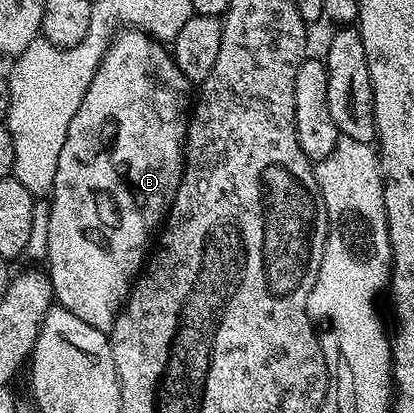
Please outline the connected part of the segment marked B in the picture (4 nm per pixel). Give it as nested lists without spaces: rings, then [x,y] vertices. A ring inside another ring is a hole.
[[[126,27],[107,44],[100,67],[94,73],[92,83],[84,95],[84,103],[80,103],[76,115],[72,115],[72,123],[68,123],[68,139],[64,139],[64,148],[60,151],[60,163],[56,163],[56,179],[50,201],[50,218],[48,219],[48,253],[45,260],[48,264],[50,263],[48,276],[54,288],[55,302],[61,308],[72,311],[72,315],[76,315],[76,319],[84,319],[84,323],[96,327],[101,333],[109,334],[114,320],[122,312],[122,306],[126,298],[130,296],[131,288],[147,260],[152,238],[159,226],[163,224],[164,214],[174,201],[174,192],[178,190],[178,184],[182,178],[188,110],[191,105],[191,82],[186,80],[180,67],[176,67],[171,50],[163,42],[156,40],[155,37],[149,37],[142,30]]]

